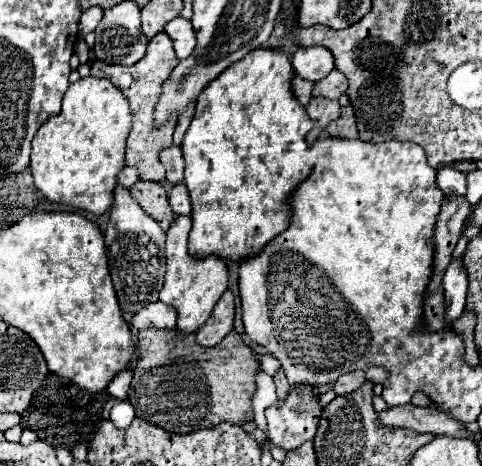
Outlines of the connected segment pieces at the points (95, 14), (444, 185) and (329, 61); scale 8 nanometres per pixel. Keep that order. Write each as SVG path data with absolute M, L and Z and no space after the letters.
M92 6L90 10L86 10L86 12L82 14L82 18L80 18L80 34L84 36L84 34L92 32L92 30L98 26L98 22L102 20L102 16L104 16L104 8Z
M446 166L438 170L436 186L442 190L442 194L466 194L466 176L452 166Z
M324 46L298 48L292 54L292 68L304 80L318 82L334 70L334 56Z

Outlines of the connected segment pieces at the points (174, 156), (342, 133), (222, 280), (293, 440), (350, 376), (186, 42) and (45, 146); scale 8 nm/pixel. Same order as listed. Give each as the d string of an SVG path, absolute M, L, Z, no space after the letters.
M178 146L162 150L160 152L160 162L166 168L166 180L170 184L178 184L183 181L184 158L182 158L182 150Z
M346 94L340 96L340 106L342 106L342 114L340 118L330 124L324 134L326 136L340 136L340 138L358 138L358 130L356 130L356 118L354 118L354 110L350 106L350 100Z
M180 216L172 222L172 226L166 232L166 280L160 290L160 302L174 306L178 310L178 330L180 332L194 332L198 330L208 316L212 314L212 308L216 306L218 298L228 288L228 266L222 258L210 254L204 258L192 258L188 252L188 238L192 229L192 220L189 216Z
M296 384L290 386L288 394L284 400L276 400L272 406L266 408L266 422L268 422L268 438L272 444L284 448L284 450L294 450L300 444L312 440L316 436L318 424L322 418L322 404L320 404L320 394L314 386L310 384Z
M354 370L354 372L348 372L348 374L342 374L336 384L334 384L334 390L336 394L348 394L352 390L356 390L362 382L364 382L364 370Z
M176 16L174 20L170 20L166 26L164 26L164 32L172 38L174 42L174 50L176 50L176 56L182 60L186 58L194 46L196 46L196 40L194 40L194 30L192 30L192 22L182 18L182 16Z
M88 76L70 84L60 114L50 116L32 140L30 170L36 188L52 202L104 214L112 204L116 176L124 168L128 128L128 100L110 80Z

